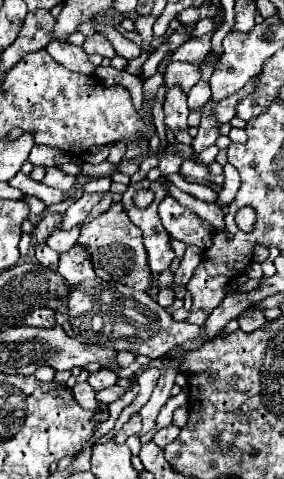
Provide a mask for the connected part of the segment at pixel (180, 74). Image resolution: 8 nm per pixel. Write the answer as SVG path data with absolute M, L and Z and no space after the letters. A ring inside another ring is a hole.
M170 62L164 72L164 88L166 90L180 86L182 92L188 94L198 80L200 80L200 66L192 66L192 64Z

